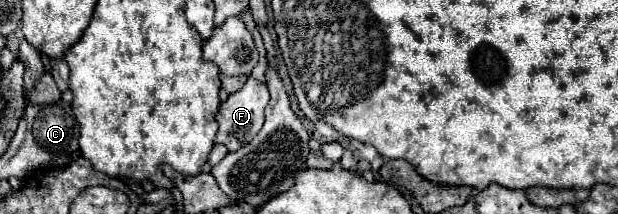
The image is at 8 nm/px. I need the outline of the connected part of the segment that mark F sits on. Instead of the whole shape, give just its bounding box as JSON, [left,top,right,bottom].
[215,77,267,151]

